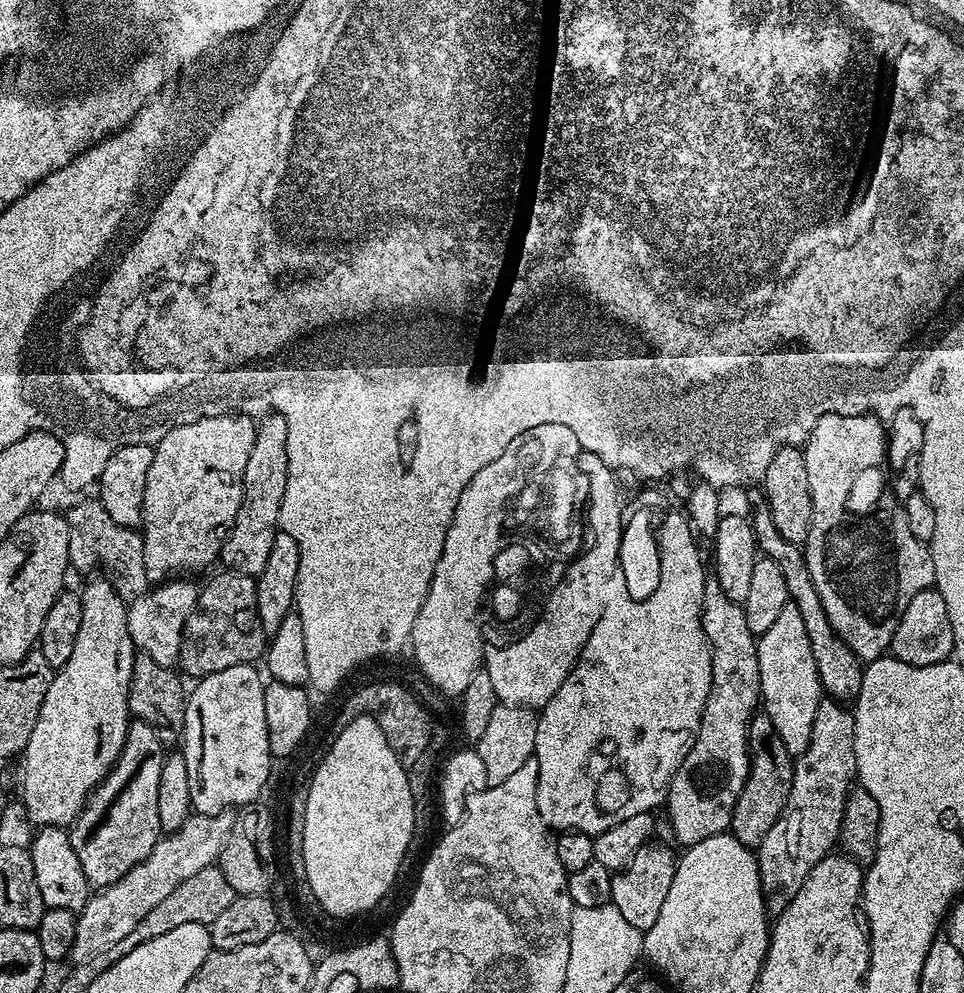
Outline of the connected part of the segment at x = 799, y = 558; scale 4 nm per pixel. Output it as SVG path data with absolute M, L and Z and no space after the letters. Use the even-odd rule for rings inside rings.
M760 502L756 513L751 513L750 519L759 551L767 559L774 561L778 570L782 570L782 574L786 578L789 601L794 606L798 606L798 610L802 613L802 622L806 625L806 635L810 638L810 650L814 650L814 662L818 666L821 689L831 699L841 702L855 701L856 695L862 690L865 665L830 626L830 618L826 618L826 610L822 608L822 598L818 596L818 590L814 588L814 582L810 578L810 570L806 566L806 558L801 545L792 544L786 538L782 538L782 534L778 534L767 503Z

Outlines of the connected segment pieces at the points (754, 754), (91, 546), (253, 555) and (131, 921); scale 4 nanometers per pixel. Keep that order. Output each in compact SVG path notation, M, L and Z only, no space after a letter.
M763 714L753 715L752 721L748 724L748 751L748 781L734 806L730 832L738 838L738 842L756 850L766 838L766 834L770 834L770 826L774 826L774 822L778 822L778 818L784 812L792 789L794 758L788 753L786 746L782 746L782 738L778 738L774 722L770 722L770 718Z
M81 499L66 512L70 526L70 554L73 569L88 572L91 568L104 568L103 575L111 580L118 593L126 602L137 600L143 592L149 591L150 581L146 578L144 561L144 537L136 528L118 526L110 514L106 514L99 499Z
M269 414L259 421L256 441L250 450L250 458L246 461L244 501L238 510L234 526L228 532L224 548L220 551L220 560L225 569L257 577L266 566L266 558L270 558L270 548L274 546L280 523L280 503L286 494L287 437L286 418L278 414Z
M231 811L219 812L217 816L192 814L176 832L161 835L160 840L146 854L142 862L138 862L118 882L108 888L99 889L89 895L86 906L80 909L76 917L76 934L72 947L71 959L76 962L93 960L98 954L110 950L114 942L122 942L162 898L168 897L173 890L178 890L186 878L194 878L198 870L213 867L220 859L220 852L232 833L234 816Z

